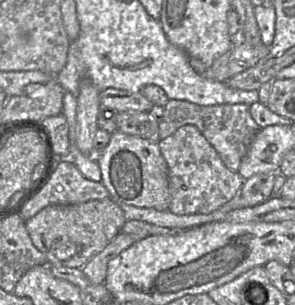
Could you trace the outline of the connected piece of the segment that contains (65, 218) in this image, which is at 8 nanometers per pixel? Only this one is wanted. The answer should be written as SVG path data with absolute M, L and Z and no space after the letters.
M103 199L72 205L47 206L26 220L25 227L32 243L46 256L47 262L57 267L82 268L114 239L125 222L124 212L118 204L110 199Z

